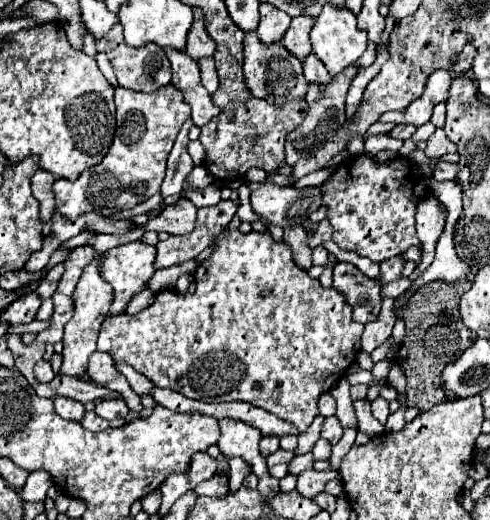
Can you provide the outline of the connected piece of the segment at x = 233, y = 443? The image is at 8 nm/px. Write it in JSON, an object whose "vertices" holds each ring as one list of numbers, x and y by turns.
{"vertices":[[230,418,220,420,220,438,218,438,220,452,226,456,244,458,252,466,252,472,260,478,258,490,266,498,272,498,280,488,278,488,278,480,270,478,266,472,268,470,266,458,258,450,260,440,262,440,260,430,248,426,240,420,230,420]]}

